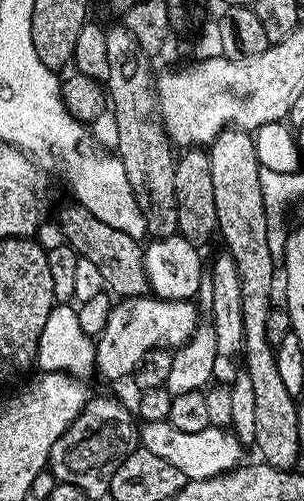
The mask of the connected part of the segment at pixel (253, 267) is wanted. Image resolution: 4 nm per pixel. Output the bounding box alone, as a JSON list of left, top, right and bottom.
[208,128,274,334]

